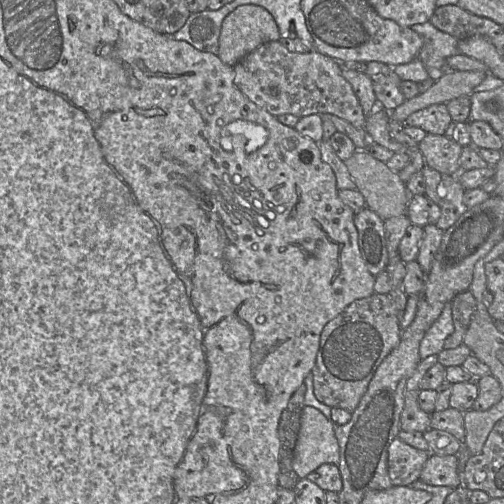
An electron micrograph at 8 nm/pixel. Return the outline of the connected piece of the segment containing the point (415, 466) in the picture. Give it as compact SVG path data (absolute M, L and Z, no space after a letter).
M398 437L388 448L388 473L393 486L411 486L420 480L422 469L430 452L416 449Z

